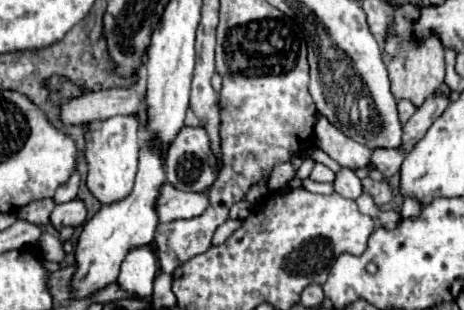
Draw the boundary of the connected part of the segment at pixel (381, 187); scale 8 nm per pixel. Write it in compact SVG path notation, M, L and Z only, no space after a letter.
M364 177L362 187L364 187L364 193L374 197L376 207L382 207L392 199L392 191L390 191L390 185L386 181L372 181L370 177Z

